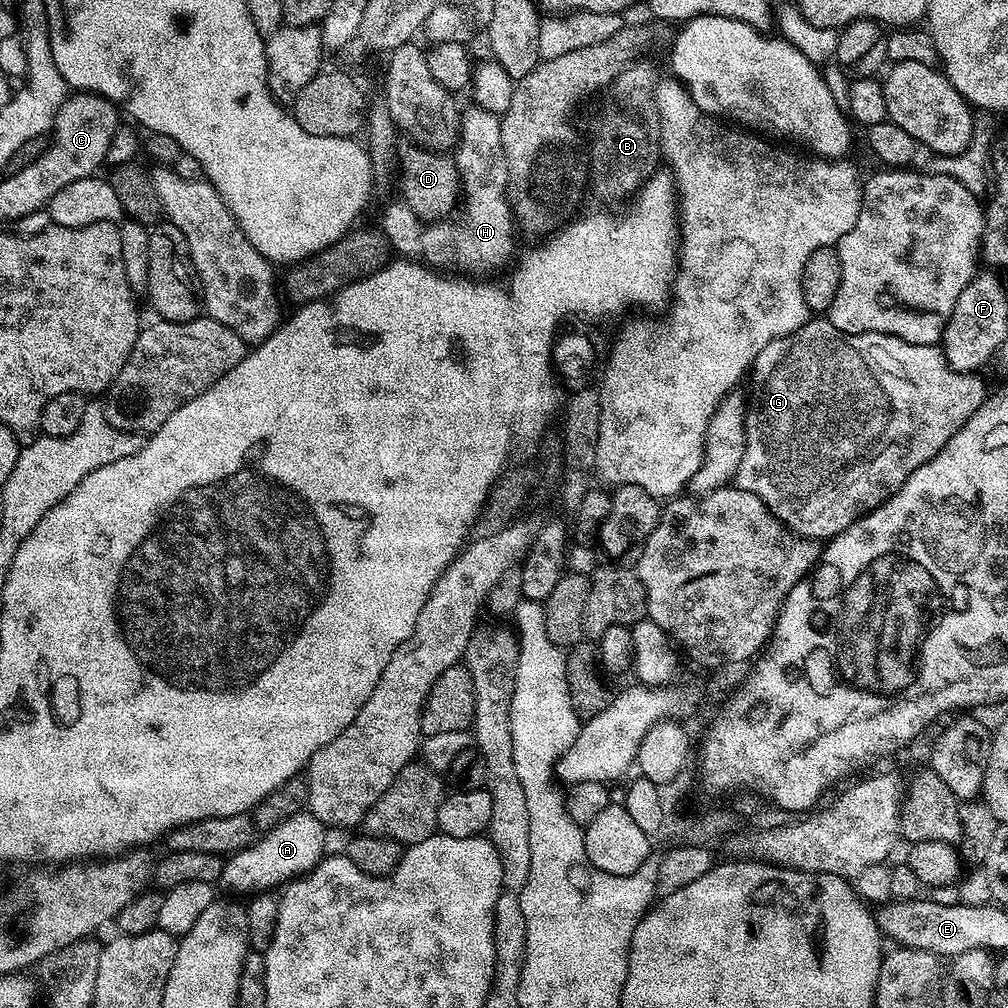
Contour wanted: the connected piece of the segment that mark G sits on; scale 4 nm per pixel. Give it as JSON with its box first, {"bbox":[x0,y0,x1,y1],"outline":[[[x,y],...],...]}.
{"bbox":[734,318,986,542],"outline":[[[812,318],[809,319],[807,324],[802,325],[797,332],[791,332],[789,336],[783,336],[781,340],[770,342],[770,346],[766,346],[766,350],[762,350],[760,357],[760,364],[754,362],[750,369],[756,381],[751,383],[750,386],[756,390],[756,408],[746,408],[752,416],[748,413],[744,414],[744,434],[745,442],[744,447],[748,449],[748,456],[742,454],[742,462],[738,462],[738,470],[734,477],[735,487],[746,490],[750,494],[754,494],[758,498],[762,498],[762,502],[772,512],[773,516],[780,521],[781,524],[787,526],[797,536],[815,540],[817,542],[827,542],[833,536],[838,535],[842,530],[846,530],[854,521],[860,519],[862,516],[868,515],[874,508],[880,507],[888,499],[891,498],[896,491],[906,482],[906,478],[910,478],[910,474],[914,474],[914,470],[918,470],[918,466],[922,466],[926,462],[930,462],[930,458],[934,458],[934,454],[938,454],[942,450],[942,446],[946,446],[946,442],[950,442],[950,438],[954,438],[954,434],[958,434],[958,430],[963,424],[972,417],[975,412],[983,406],[986,399],[986,391],[984,392],[984,384],[979,380],[979,375],[976,372],[953,372],[949,367],[947,361],[944,359],[944,353],[939,347],[931,344],[911,344],[897,336],[887,336],[881,332],[832,332],[832,324],[826,318]]]}

